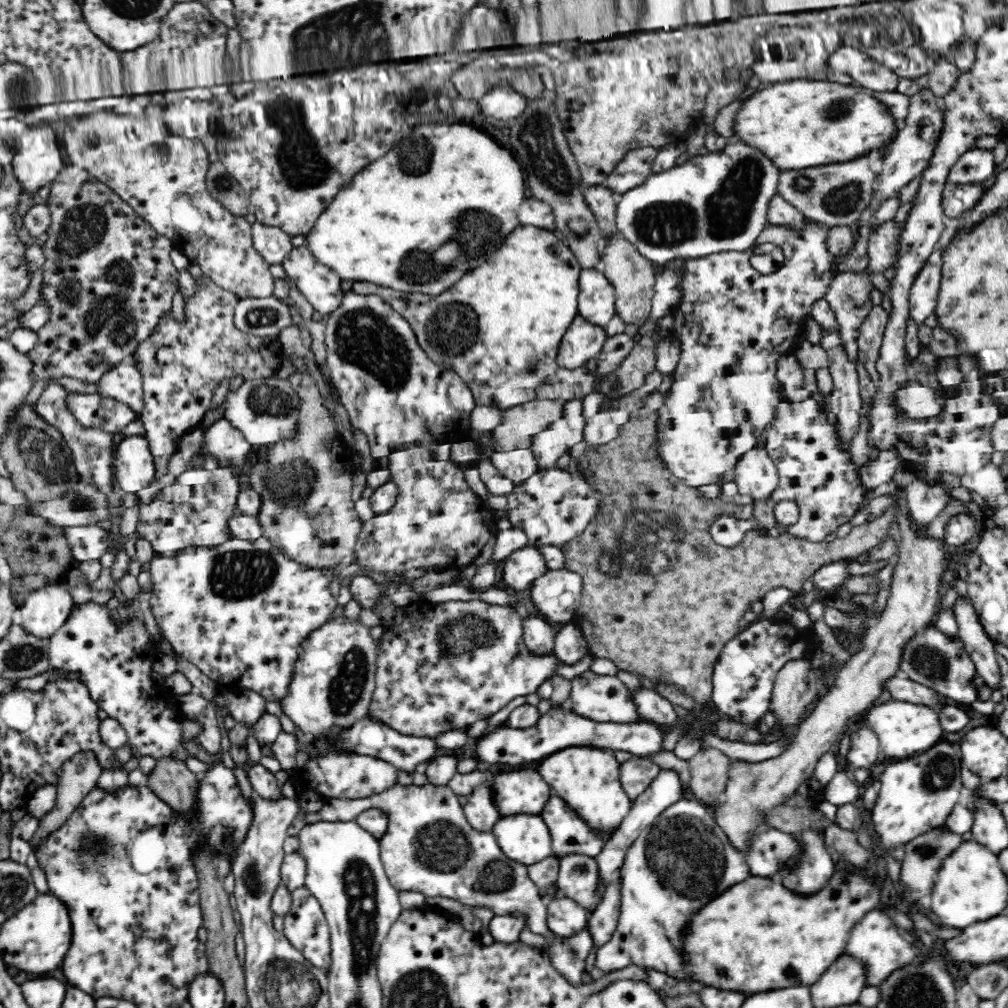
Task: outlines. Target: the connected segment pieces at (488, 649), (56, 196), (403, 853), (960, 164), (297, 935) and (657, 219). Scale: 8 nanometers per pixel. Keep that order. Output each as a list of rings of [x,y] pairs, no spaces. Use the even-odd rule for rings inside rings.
[[[380,597],[375,602],[373,611],[379,618],[379,625],[383,628],[378,643],[377,664],[375,672],[376,686],[373,697],[368,710],[368,719],[378,721],[388,725],[389,728],[396,730],[403,736],[412,736],[415,738],[438,739],[448,732],[458,731],[461,729],[469,729],[478,721],[488,721],[493,714],[500,712],[506,708],[514,698],[518,696],[534,695],[536,688],[540,683],[548,677],[554,676],[554,666],[559,662],[556,655],[549,654],[546,656],[532,656],[523,641],[524,620],[522,615],[518,614],[512,606],[501,606],[490,604],[480,599],[470,600],[448,600],[442,602],[431,603],[426,600],[411,602],[400,605],[393,601],[390,597]]]
[[[66,166],[56,175],[54,180],[50,181],[49,197],[45,205],[50,213],[51,223],[47,231],[46,242],[41,247],[42,254],[46,259],[42,270],[42,282],[40,287],[40,301],[44,301],[48,305],[50,316],[48,320],[38,330],[35,330],[37,341],[36,346],[25,352],[23,355],[32,364],[30,370],[30,381],[33,383],[47,379],[62,379],[63,377],[74,378],[85,384],[94,384],[101,380],[101,377],[110,372],[124,359],[132,357],[134,352],[138,350],[140,344],[147,338],[152,336],[152,332],[156,330],[156,326],[160,324],[160,320],[168,317],[172,313],[172,303],[174,295],[179,292],[179,271],[174,267],[171,253],[174,250],[173,243],[164,236],[156,233],[156,230],[137,213],[130,204],[128,204],[114,189],[107,184],[100,182],[96,177],[86,172],[80,166]]]
[[[396,782],[394,786],[390,786],[388,790],[377,795],[370,795],[364,798],[358,798],[356,800],[352,799],[329,799],[326,801],[325,805],[318,811],[308,814],[306,816],[306,824],[314,824],[315,822],[346,822],[351,820],[359,812],[362,812],[366,809],[378,809],[387,816],[387,825],[384,831],[384,834],[379,836],[379,848],[380,848],[380,857],[383,862],[384,870],[386,871],[387,877],[389,878],[390,884],[399,892],[419,892],[424,896],[444,896],[444,898],[452,898],[452,900],[457,900],[462,904],[468,906],[477,906],[477,907],[488,907],[494,915],[498,916],[513,916],[514,918],[523,918],[523,921],[526,925],[529,926],[530,930],[538,936],[543,936],[547,945],[545,946],[545,951],[548,953],[548,958],[550,959],[551,965],[556,969],[556,972],[559,972],[560,976],[564,977],[564,980],[567,980],[568,985],[572,985],[574,988],[581,988],[582,983],[582,973],[585,972],[584,965],[586,958],[590,956],[590,952],[594,950],[594,937],[590,935],[590,927],[588,927],[588,922],[574,935],[572,936],[562,936],[554,934],[554,931],[547,926],[547,901],[540,898],[538,888],[536,885],[529,879],[527,873],[527,866],[522,863],[516,863],[514,860],[508,859],[502,853],[500,846],[496,840],[496,837],[491,832],[478,832],[474,830],[470,823],[465,818],[463,813],[463,806],[459,803],[457,795],[449,788],[449,786],[440,786],[434,787],[432,784],[427,783],[424,786],[415,786],[414,784],[408,784],[408,786],[402,786]]]
[[[972,149],[960,156],[948,174],[950,181],[963,185],[987,184],[997,173],[992,152]]]
[[[305,886],[292,891],[292,906],[285,914],[283,933],[308,961],[326,970],[331,964],[329,928],[318,899]]]
[[[734,136],[719,151],[697,154],[683,165],[652,173],[644,184],[619,195],[615,223],[625,239],[655,266],[676,258],[690,260],[718,252],[745,252],[756,247],[756,240],[769,224],[768,204],[777,191],[781,171],[760,148]]]

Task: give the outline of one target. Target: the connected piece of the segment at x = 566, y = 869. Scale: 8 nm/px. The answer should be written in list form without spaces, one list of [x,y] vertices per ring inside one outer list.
[[[569,854],[559,858],[557,890],[560,895],[570,897],[584,910],[592,912],[605,889],[599,884],[598,867],[595,858],[584,854]]]

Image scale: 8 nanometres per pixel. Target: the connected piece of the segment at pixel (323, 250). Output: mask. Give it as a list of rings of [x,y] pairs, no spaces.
[[[460,124],[420,125],[420,128],[412,128],[412,132],[390,147],[384,156],[368,164],[364,172],[358,172],[348,188],[340,190],[332,204],[318,216],[312,231],[305,235],[305,244],[320,263],[336,270],[342,280],[366,280],[402,293],[424,292],[436,297],[470,270],[426,262],[426,256],[430,252],[434,254],[444,244],[456,244],[456,248],[460,248],[460,262],[462,258],[470,260],[474,254],[472,268],[478,268],[490,256],[492,248],[500,246],[521,224],[516,212],[524,199],[526,182],[520,164],[490,136]]]

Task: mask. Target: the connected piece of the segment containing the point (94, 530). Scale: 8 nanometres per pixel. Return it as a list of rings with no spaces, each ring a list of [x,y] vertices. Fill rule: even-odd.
[[[78,526],[78,528],[64,528],[75,562],[88,564],[93,560],[100,560],[108,550],[108,535],[100,526]]]

